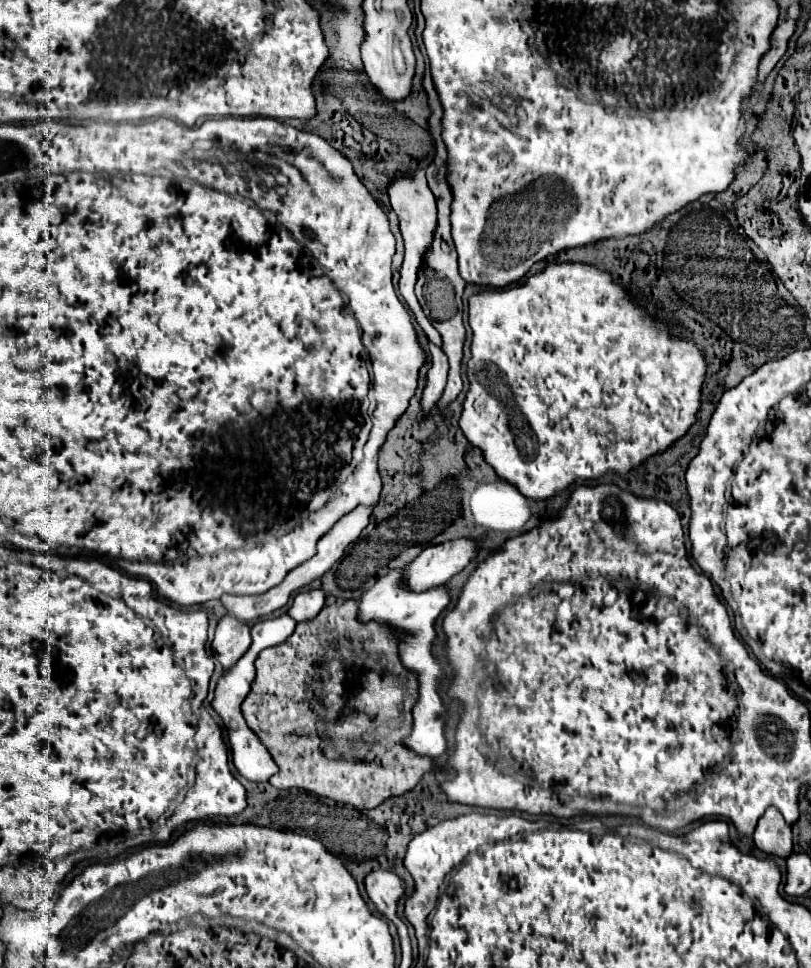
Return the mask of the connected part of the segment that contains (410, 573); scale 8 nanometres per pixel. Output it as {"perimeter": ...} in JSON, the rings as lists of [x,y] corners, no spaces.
{"perimeter":[[[454,539],[424,549],[410,565],[402,569],[404,583],[414,591],[424,591],[446,583],[460,573],[480,551],[478,539]]]}

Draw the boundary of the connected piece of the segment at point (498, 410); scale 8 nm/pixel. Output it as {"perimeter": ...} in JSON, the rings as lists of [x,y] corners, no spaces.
{"perimeter":[[[550,263],[518,287],[490,288],[472,295],[468,299],[468,307],[468,323],[472,327],[472,357],[466,363],[466,375],[470,389],[462,403],[458,425],[468,443],[482,451],[486,463],[496,471],[496,475],[518,487],[524,497],[546,501],[566,491],[578,479],[600,479],[606,473],[614,473],[628,481],[628,473],[632,469],[644,465],[648,457],[668,451],[696,423],[696,415],[702,405],[702,383],[706,375],[704,351],[698,349],[690,337],[678,337],[672,333],[672,323],[668,319],[648,313],[646,307],[638,305],[628,289],[624,289],[620,283],[614,283],[610,271],[586,263]]]}

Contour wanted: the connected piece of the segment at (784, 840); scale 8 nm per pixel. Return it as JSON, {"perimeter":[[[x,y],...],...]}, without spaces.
{"perimeter":[[[768,807],[754,831],[754,843],[770,855],[788,857],[792,853],[792,827],[774,811],[774,807]]]}

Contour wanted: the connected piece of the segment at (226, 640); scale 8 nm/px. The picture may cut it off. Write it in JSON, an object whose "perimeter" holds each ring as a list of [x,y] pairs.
{"perimeter":[[[224,615],[216,627],[216,637],[212,641],[212,649],[216,659],[230,669],[250,647],[250,627],[232,615]]]}

